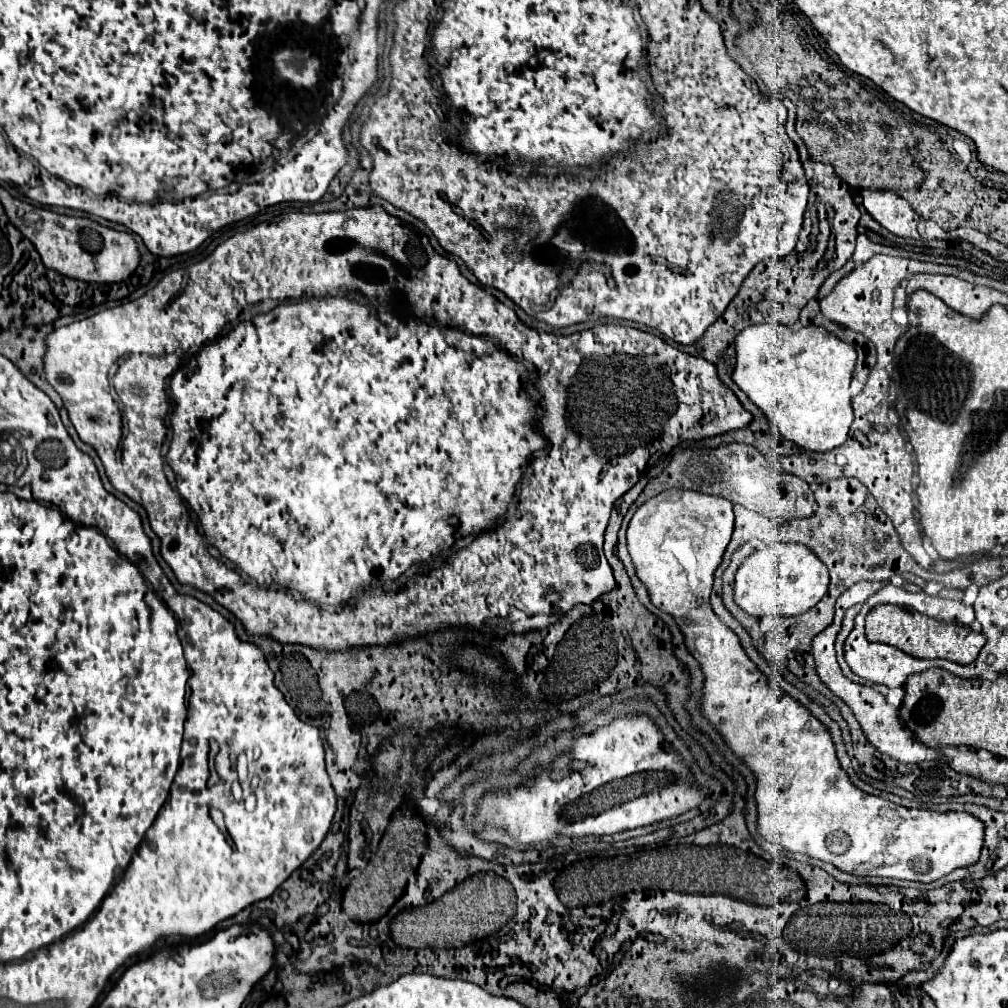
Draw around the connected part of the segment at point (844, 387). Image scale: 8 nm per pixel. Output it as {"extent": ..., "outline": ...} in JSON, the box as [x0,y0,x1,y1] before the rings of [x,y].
{"extent":[733,324,857,452],"outline":[[[755,324],[741,330],[735,338],[737,364],[733,370],[733,382],[749,396],[749,400],[767,414],[777,432],[795,442],[807,452],[827,452],[841,446],[847,440],[849,426],[853,422],[853,406],[849,382],[855,368],[857,352],[851,344],[839,340],[823,326],[785,326],[785,324]]]}

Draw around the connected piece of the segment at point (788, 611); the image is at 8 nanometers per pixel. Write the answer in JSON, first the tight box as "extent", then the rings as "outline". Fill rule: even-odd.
{"extent":[733,542,829,618],"outline":[[[777,542],[763,550],[755,550],[743,560],[735,574],[733,596],[747,614],[757,618],[765,614],[795,616],[813,608],[827,594],[827,586],[829,570],[813,550],[797,542]]]}

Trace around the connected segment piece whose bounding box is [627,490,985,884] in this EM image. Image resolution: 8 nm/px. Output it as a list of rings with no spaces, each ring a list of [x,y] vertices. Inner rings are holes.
[[[665,490],[641,504],[633,514],[627,528],[627,548],[639,580],[649,590],[651,602],[677,620],[681,632],[685,634],[689,652],[701,662],[701,670],[705,674],[705,692],[701,700],[705,718],[715,724],[729,748],[745,760],[757,778],[755,798],[759,808],[759,834],[767,842],[779,844],[789,852],[831,862],[839,870],[855,876],[889,876],[927,884],[947,876],[955,868],[975,864],[985,842],[985,824],[979,818],[969,812],[941,814],[933,810],[905,808],[853,786],[837,760],[831,732],[795,698],[769,684],[767,676],[747,658],[737,634],[729,630],[713,612],[709,602],[713,574],[721,564],[723,552],[733,534],[733,526],[735,516],[731,500],[695,490]],[[699,636],[707,636],[713,642],[711,652],[697,652],[695,640]]]

